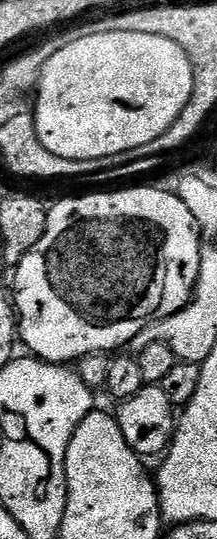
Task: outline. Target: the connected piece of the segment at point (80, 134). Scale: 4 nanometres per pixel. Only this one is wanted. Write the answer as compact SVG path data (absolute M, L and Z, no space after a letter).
M87 33L77 39L71 38L64 49L60 49L44 65L42 76L38 79L36 92L36 106L34 108L34 120L40 141L48 153L56 153L56 157L75 159L76 161L107 161L122 155L125 151L140 149L140 145L148 145L148 141L156 141L169 127L178 120L180 113L184 113L184 107L188 105L194 92L194 66L186 56L186 51L176 41L172 41L163 35L152 33Z

